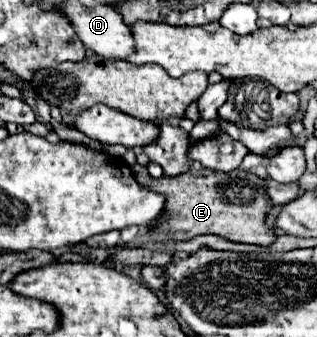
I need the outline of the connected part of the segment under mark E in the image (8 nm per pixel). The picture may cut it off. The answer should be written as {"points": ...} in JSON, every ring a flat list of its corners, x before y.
{"points":[[140,163,132,165,130,169,138,183,166,197,164,213,152,227,154,233,182,237,182,241,190,241,198,235,212,233,234,243,250,243,250,245,264,245,264,247,268,247,276,239,274,227,266,219,272,205,270,201,266,201,266,193,262,189,264,181,252,173,250,175,246,171,218,173,206,167,194,167,182,173,180,177,152,179,146,167]]}

